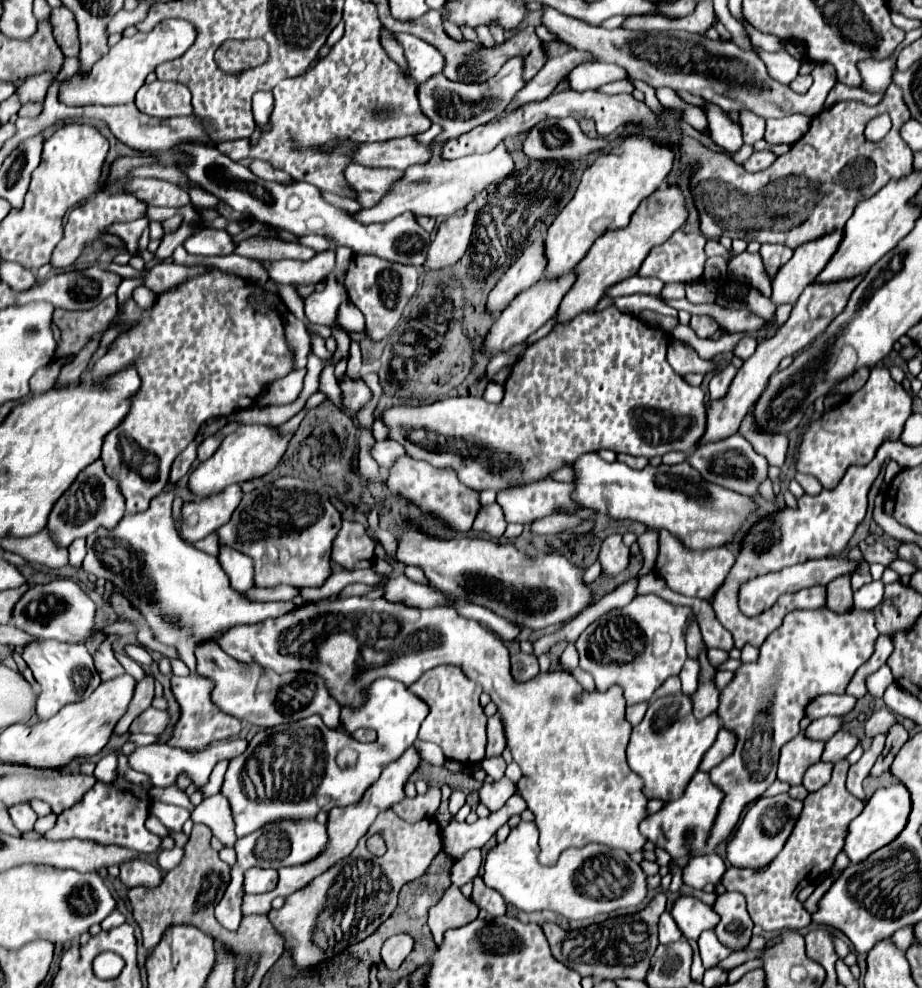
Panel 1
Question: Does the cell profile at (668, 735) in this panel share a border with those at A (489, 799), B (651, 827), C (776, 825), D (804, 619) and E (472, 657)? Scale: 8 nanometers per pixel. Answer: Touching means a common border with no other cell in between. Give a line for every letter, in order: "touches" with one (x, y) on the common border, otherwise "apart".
A: apart
B: touches (684, 790)
C: apart
D: touches (719, 718)
E: touches (632, 768)

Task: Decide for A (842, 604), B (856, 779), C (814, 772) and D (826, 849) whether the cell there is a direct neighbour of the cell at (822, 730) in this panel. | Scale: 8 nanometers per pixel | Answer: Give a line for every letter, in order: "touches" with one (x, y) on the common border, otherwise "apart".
A: apart
B: apart
C: apart
D: apart

